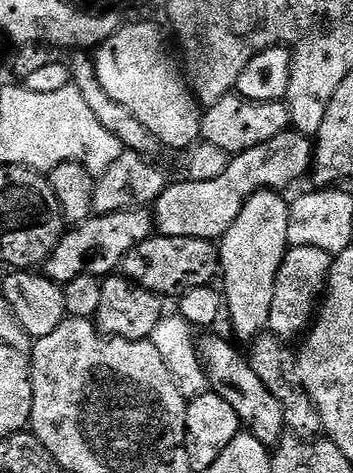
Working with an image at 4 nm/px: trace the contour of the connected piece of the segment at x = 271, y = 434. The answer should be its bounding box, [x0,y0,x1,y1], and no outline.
[202,333,286,449]

